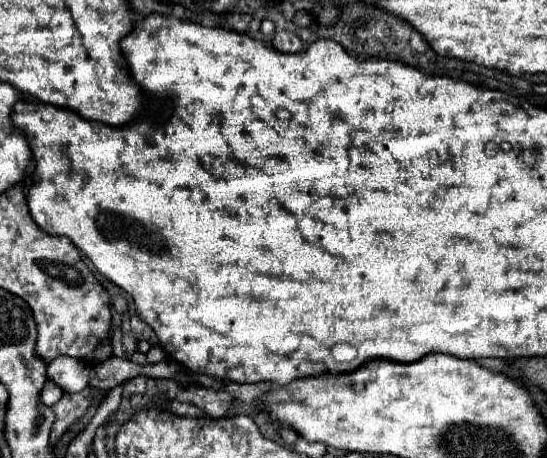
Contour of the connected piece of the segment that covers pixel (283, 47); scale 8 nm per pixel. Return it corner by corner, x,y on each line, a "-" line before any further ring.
279,31
273,37
273,47
277,51
281,51
281,53
297,53
297,51
303,49
303,43
301,43
301,39
295,33

